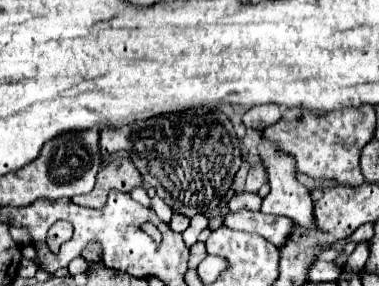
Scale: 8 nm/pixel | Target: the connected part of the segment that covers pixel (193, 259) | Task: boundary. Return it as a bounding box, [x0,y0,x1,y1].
[188,242,208,268]

